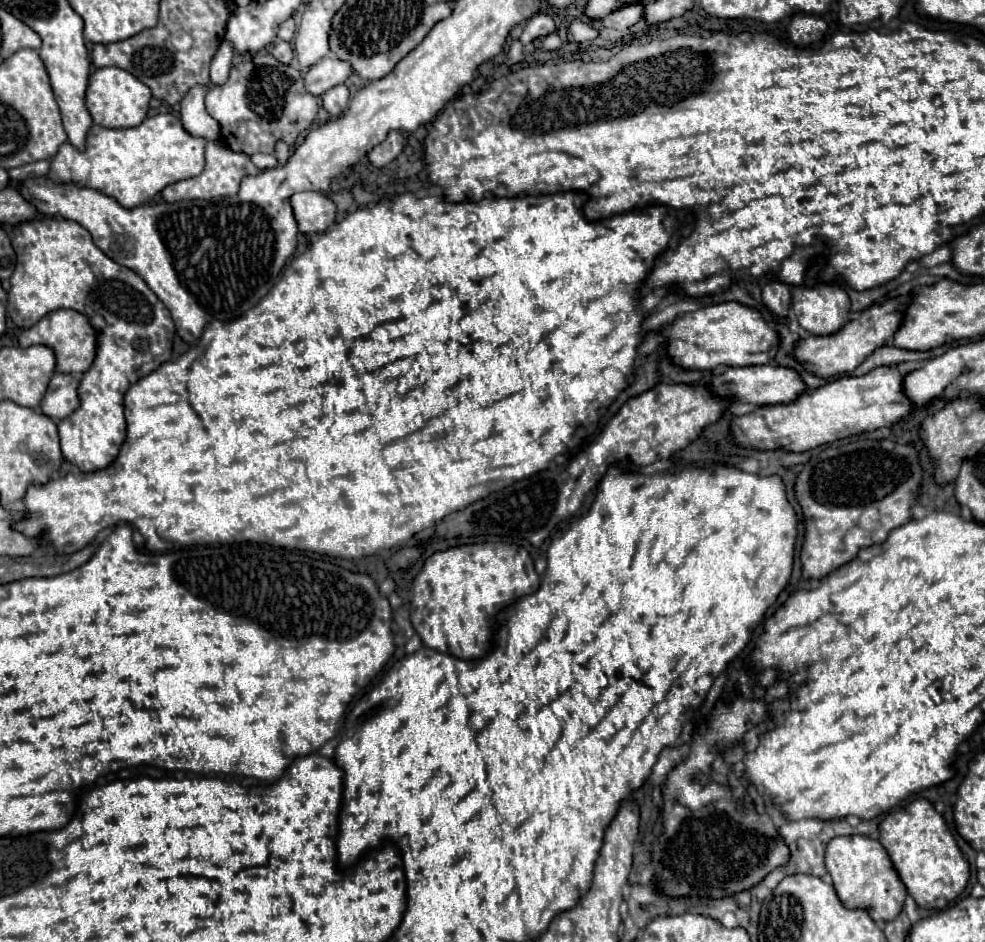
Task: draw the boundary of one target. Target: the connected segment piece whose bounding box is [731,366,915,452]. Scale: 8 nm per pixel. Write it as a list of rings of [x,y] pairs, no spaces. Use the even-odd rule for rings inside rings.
[[[879,366],[863,376],[843,376],[799,396],[791,404],[761,406],[751,414],[733,418],[731,432],[747,448],[803,452],[867,430],[893,426],[909,418],[915,410],[903,390],[905,376],[907,372],[899,372],[897,366]]]

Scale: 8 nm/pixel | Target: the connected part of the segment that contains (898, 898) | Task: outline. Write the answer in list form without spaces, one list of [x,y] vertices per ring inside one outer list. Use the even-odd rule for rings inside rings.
[[[835,836],[825,850],[825,866],[845,908],[861,908],[875,922],[893,920],[901,912],[907,890],[879,840],[871,840],[867,836]]]

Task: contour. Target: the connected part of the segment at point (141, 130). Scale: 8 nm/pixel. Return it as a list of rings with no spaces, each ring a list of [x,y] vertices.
[[[171,112],[149,116],[135,128],[103,128],[93,124],[85,152],[65,142],[51,160],[49,178],[101,190],[111,194],[121,206],[139,206],[173,182],[199,176],[205,166],[205,144],[205,138],[189,134]]]

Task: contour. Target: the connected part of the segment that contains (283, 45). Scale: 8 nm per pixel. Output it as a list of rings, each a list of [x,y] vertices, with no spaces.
[[[277,42],[275,48],[273,48],[273,54],[275,54],[275,58],[279,58],[283,64],[289,64],[289,62],[293,60],[293,56],[295,56],[295,52],[293,52],[293,48],[291,48],[289,42]]]

